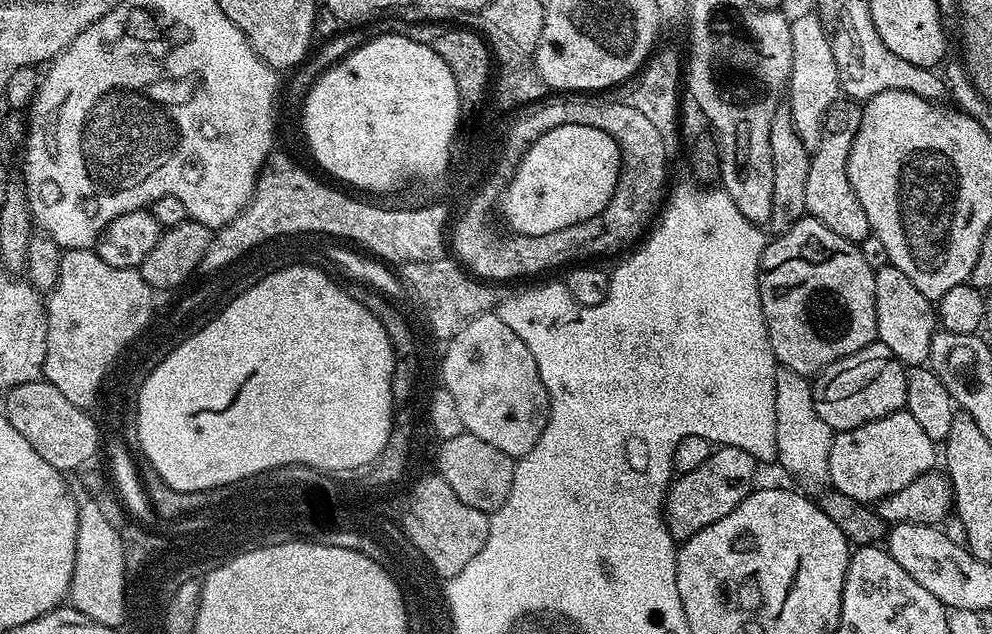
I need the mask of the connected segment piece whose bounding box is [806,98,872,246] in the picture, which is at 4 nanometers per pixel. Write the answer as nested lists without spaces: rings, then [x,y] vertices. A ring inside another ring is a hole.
[[[837,98],[830,110],[826,110],[826,118],[822,122],[822,142],[812,152],[810,175],[806,177],[806,213],[813,216],[822,226],[834,230],[838,238],[846,238],[854,245],[861,244],[872,235],[872,227],[866,218],[866,210],[862,210],[862,202],[858,202],[858,194],[854,194],[854,186],[850,186],[848,159],[854,138],[858,134],[858,126],[862,122],[862,108],[854,99]]]

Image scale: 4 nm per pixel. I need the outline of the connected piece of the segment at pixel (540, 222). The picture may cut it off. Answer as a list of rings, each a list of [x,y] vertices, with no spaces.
[[[557,126],[542,134],[522,156],[516,173],[503,192],[504,220],[518,236],[554,234],[558,230],[566,230],[566,226],[574,226],[587,220],[595,221],[606,210],[607,203],[615,194],[620,170],[618,142],[610,134],[590,126]]]

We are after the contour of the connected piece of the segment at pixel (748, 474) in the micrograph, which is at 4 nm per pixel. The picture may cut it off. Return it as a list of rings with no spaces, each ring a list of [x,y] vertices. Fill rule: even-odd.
[[[720,446],[713,451],[712,456],[706,462],[702,462],[702,466],[698,466],[698,470],[690,470],[677,475],[669,484],[668,496],[664,500],[664,520],[668,523],[672,539],[683,542],[694,534],[698,534],[698,530],[706,530],[706,526],[726,518],[726,514],[730,514],[730,510],[734,510],[754,491],[754,485],[757,483],[757,481],[755,482],[756,468],[758,469],[757,460],[746,450]]]

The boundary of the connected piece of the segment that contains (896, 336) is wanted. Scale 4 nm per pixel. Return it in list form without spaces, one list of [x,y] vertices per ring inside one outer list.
[[[892,264],[875,269],[874,298],[876,299],[876,340],[885,344],[905,366],[927,365],[932,335],[938,331],[938,312],[933,301],[928,300],[926,294],[922,294],[922,290],[918,290],[918,286],[914,286],[914,282],[910,282],[910,278],[906,278],[906,274],[902,274],[902,270],[898,270]]]

